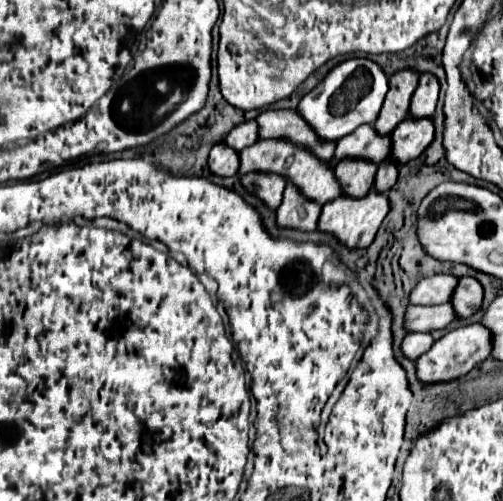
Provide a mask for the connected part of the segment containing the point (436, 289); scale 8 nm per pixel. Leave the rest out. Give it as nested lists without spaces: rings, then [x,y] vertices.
[[[432,275],[420,279],[408,295],[410,305],[440,305],[448,303],[452,295],[452,287],[456,287],[454,275]]]

